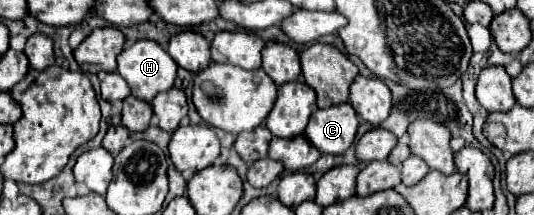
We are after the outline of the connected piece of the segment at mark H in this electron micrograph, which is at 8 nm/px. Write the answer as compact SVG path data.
M138 41L118 55L118 73L130 85L132 95L142 99L142 101L148 101L148 103L158 93L162 93L174 85L176 69L178 69L178 65L172 61L172 57L156 41Z

